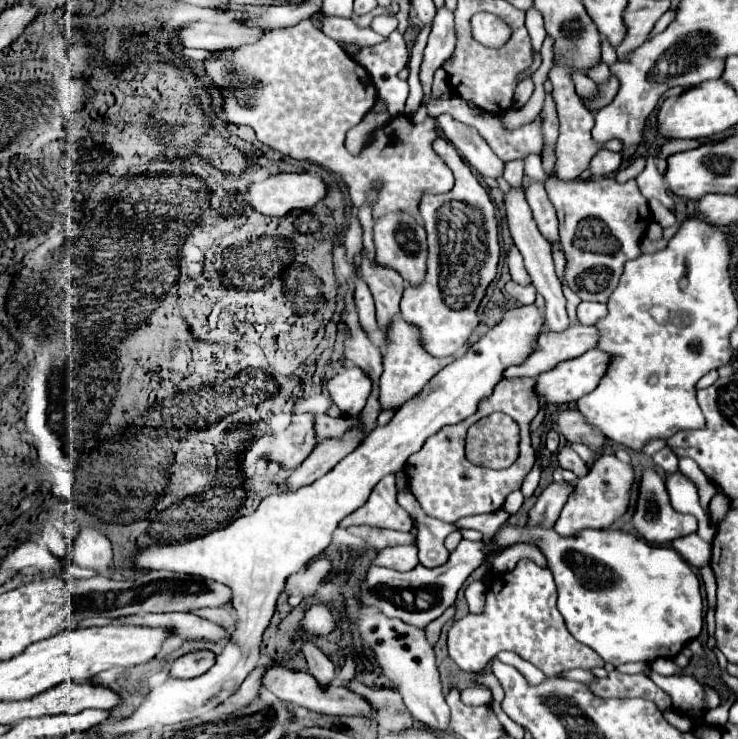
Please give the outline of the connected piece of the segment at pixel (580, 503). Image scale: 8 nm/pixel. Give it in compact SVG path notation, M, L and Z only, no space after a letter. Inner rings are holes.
M602 455L590 469L590 475L578 480L576 491L560 512L554 529L562 536L572 536L582 529L610 527L630 507L630 489L634 485L634 471L630 465L618 461L614 455Z

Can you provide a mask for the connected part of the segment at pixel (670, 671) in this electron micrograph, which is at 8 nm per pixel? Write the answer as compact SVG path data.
M658 659L650 665L650 669L654 669L660 675L676 675L682 671L682 667L678 667L672 659Z

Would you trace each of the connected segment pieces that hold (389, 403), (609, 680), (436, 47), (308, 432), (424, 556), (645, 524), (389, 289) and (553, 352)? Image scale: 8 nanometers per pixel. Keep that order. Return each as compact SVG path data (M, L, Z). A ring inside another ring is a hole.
M396 319L390 327L390 341L384 349L384 373L380 377L382 409L390 409L394 405L402 405L408 399L412 399L450 361L454 361L454 357L438 359L426 353L418 341L418 329L414 325L408 325L404 319Z
M612 671L606 679L598 679L588 687L598 697L644 697L654 701L660 711L666 711L672 707L668 693L658 689L644 674L630 675Z
M446 7L438 9L434 17L434 25L428 37L428 45L424 49L422 69L420 69L420 81L424 85L424 93L430 95L432 87L432 75L442 63L452 55L456 45L456 33L454 33L454 13Z
M294 415L290 427L278 435L262 435L246 451L242 461L242 471L246 477L254 475L254 461L256 459L272 459L278 461L286 471L296 469L308 453L316 447L316 435L312 433L312 421L306 415ZM310 447L310 451L308 451Z
M398 491L396 497L398 505L410 513L414 527L418 529L418 549L420 549L420 563L428 569L440 567L448 561L448 549L444 547L444 539L454 531L465 532L465 539L471 541L483 540L482 534L470 529L458 529L456 525L448 525L444 521L438 521L434 517L428 517L418 501L414 501L414 495L410 491Z
M644 469L644 473L642 473L642 483L640 483L640 493L638 493L638 507L636 507L636 513L632 517L632 525L638 529L638 533L646 541L656 543L656 545L668 545L670 541L674 541L678 537L684 537L684 535L690 535L698 529L698 521L694 521L694 517L678 513L670 505L664 481L654 469Z
M364 253L364 259L362 259L362 275L364 275L364 281L368 283L368 287L374 295L374 301L376 301L378 325L382 329L382 343L380 343L380 347L382 347L382 345L386 345L386 325L390 325L390 321L394 321L394 317L400 317L400 299L402 299L402 293L404 293L404 281L394 269L386 269L378 263L372 265L366 259L366 253Z
M572 325L562 333L542 333L538 349L518 367L508 367L504 377L538 377L544 371L554 369L564 359L574 359L598 343L598 329L586 325Z

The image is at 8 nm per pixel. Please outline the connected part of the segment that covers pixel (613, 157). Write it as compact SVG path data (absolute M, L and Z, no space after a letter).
M600 151L598 157L592 159L590 163L590 171L594 173L594 177L604 177L604 175L612 175L614 171L618 171L622 163L622 153L612 153L612 151Z

